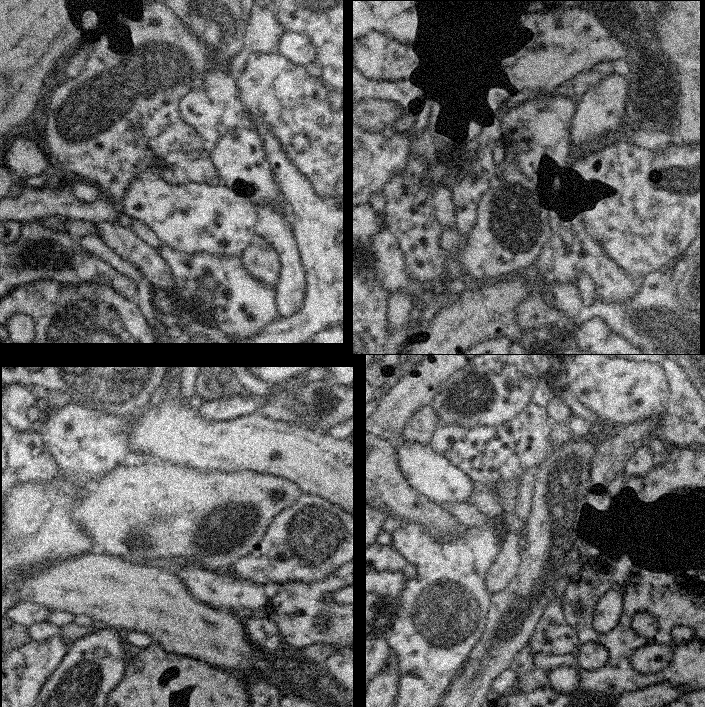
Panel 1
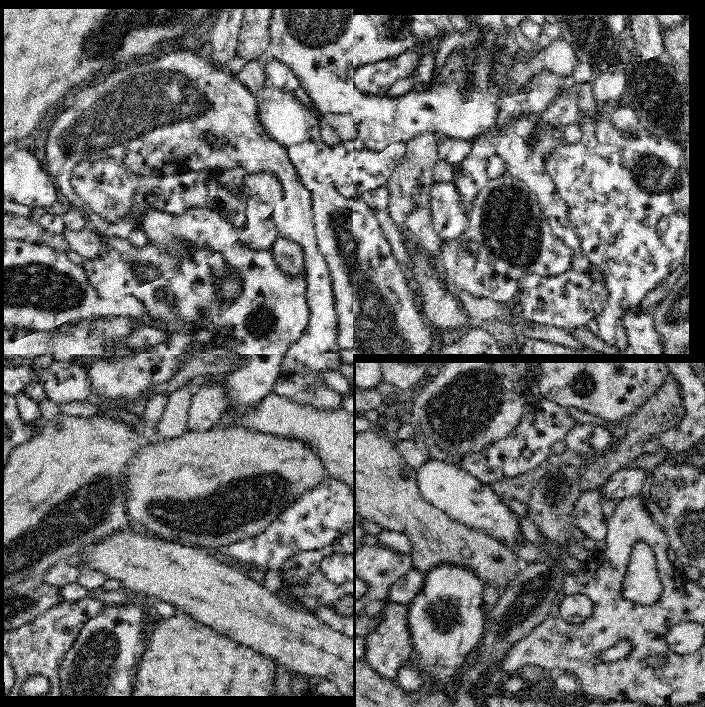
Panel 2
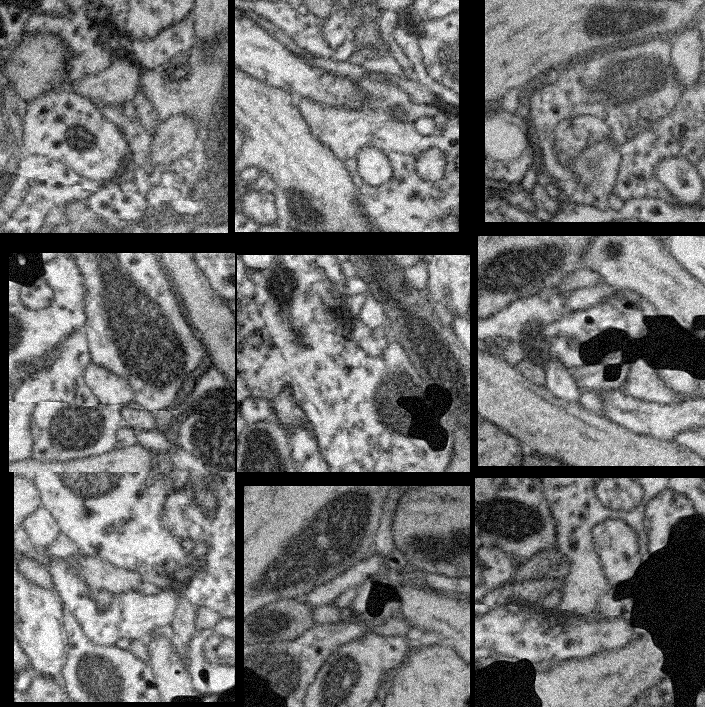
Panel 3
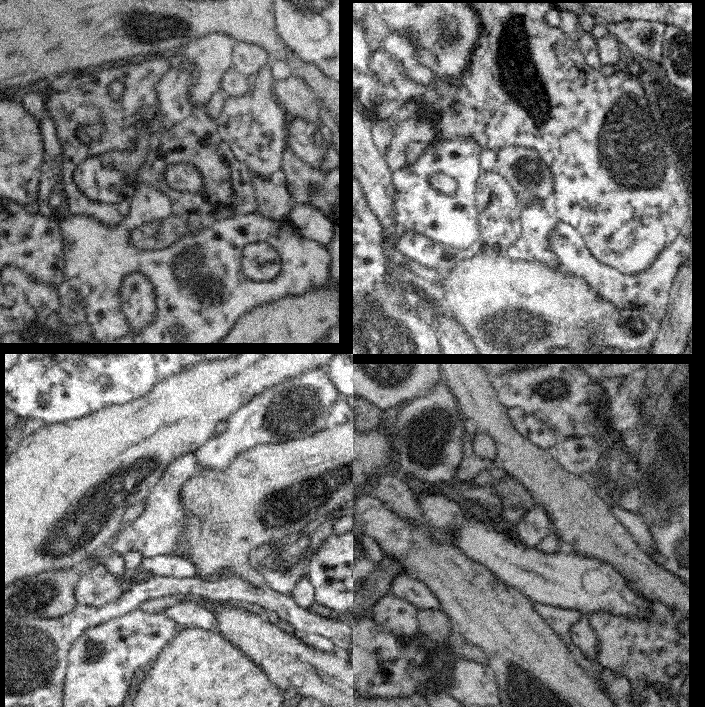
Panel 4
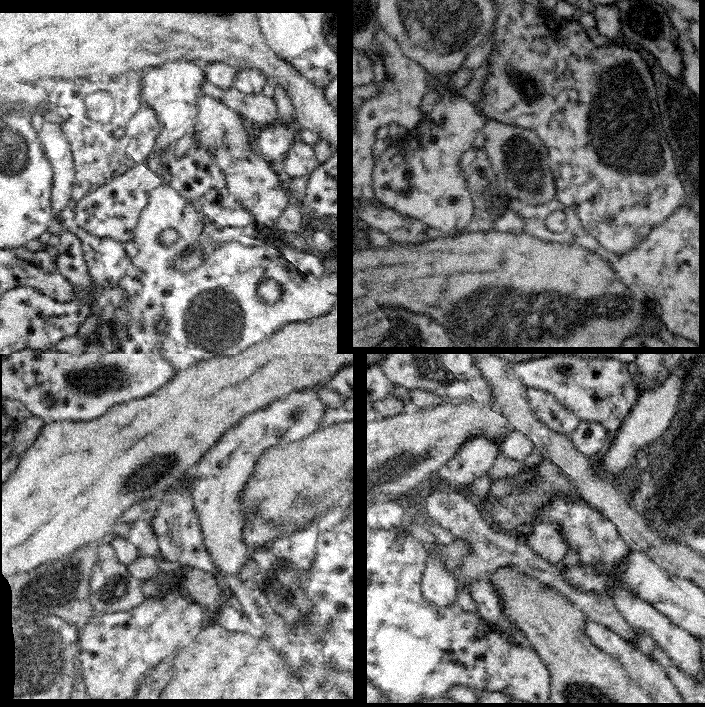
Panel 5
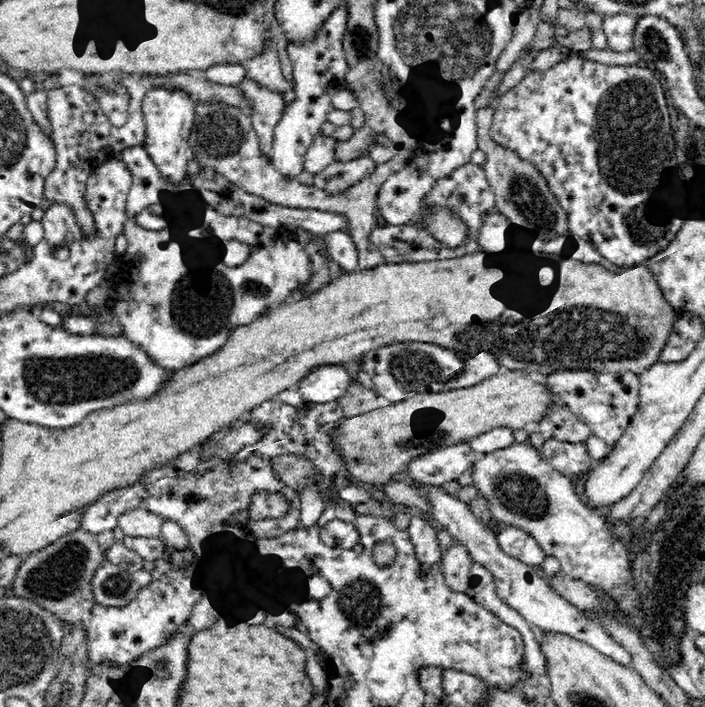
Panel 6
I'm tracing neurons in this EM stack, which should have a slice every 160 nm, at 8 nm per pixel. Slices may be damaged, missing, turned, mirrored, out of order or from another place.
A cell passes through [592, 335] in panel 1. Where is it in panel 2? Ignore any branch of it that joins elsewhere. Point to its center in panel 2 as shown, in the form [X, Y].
[630, 197]

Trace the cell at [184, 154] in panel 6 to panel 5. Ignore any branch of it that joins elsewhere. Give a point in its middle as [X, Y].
[173, 91]

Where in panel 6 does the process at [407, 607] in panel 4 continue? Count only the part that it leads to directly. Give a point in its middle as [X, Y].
[424, 536]

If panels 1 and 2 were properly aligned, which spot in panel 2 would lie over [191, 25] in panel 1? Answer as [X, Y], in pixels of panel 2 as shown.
[191, 50]

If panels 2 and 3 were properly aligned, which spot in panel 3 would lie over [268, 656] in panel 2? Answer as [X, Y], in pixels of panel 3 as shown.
[507, 431]

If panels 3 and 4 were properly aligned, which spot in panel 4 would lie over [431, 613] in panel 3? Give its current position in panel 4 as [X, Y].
[181, 597]

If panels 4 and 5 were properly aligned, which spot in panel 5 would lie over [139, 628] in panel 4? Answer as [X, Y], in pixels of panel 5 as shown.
[148, 629]

